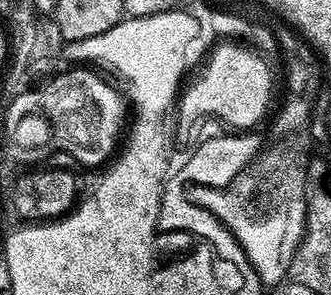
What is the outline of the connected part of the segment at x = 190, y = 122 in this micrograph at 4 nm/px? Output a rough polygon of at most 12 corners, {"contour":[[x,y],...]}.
{"contour":[[222,43],[176,107],[179,140],[214,115],[251,130],[272,95],[268,62]]}

